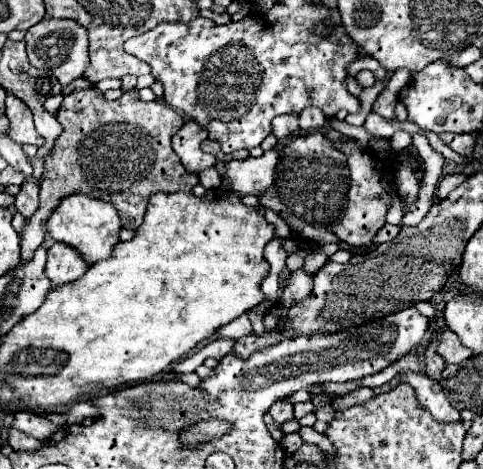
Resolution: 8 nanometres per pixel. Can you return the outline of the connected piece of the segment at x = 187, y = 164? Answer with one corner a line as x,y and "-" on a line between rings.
186,121
182,125
182,129
174,135
172,149
180,157
186,171
200,173
202,169
212,167
216,163
216,159
212,155
208,155
200,149
200,143
206,137
208,137
208,133
204,133
204,129
200,129
200,125
196,125
194,121

